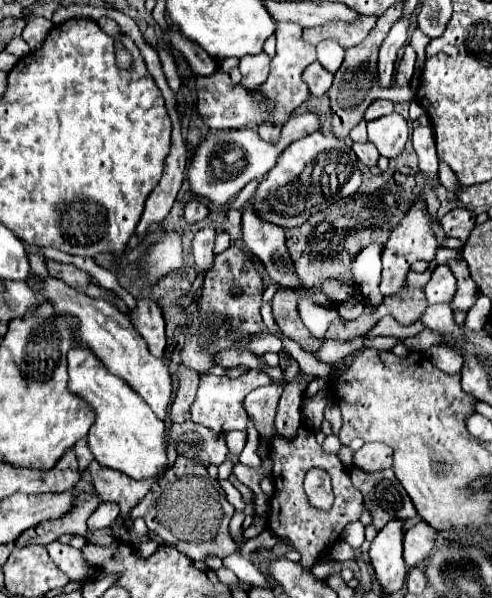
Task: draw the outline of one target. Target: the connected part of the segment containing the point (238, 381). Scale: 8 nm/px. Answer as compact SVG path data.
M247 370L239 378L229 378L229 376L201 376L197 398L191 404L191 418L197 424L203 424L205 428L213 432L229 432L229 430L245 430L245 410L243 410L243 400L245 396L259 388L267 386L271 378L263 374L261 370Z

